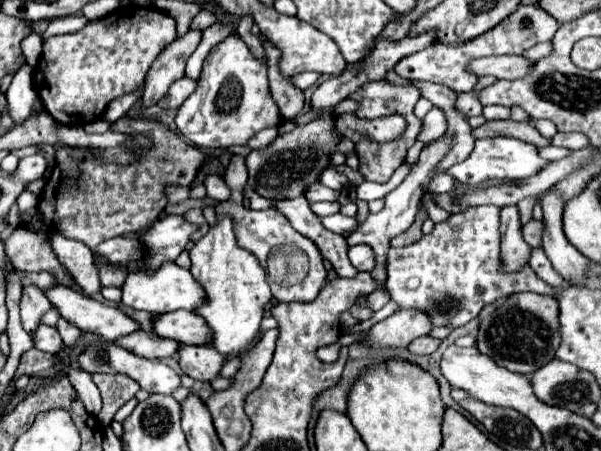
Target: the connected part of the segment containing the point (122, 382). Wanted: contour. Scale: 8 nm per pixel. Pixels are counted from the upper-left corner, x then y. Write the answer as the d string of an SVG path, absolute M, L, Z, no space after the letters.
M95 373L93 381L103 397L103 407L97 419L101 421L101 425L111 425L117 409L123 407L131 397L135 397L139 385L125 375L105 375L105 373Z

